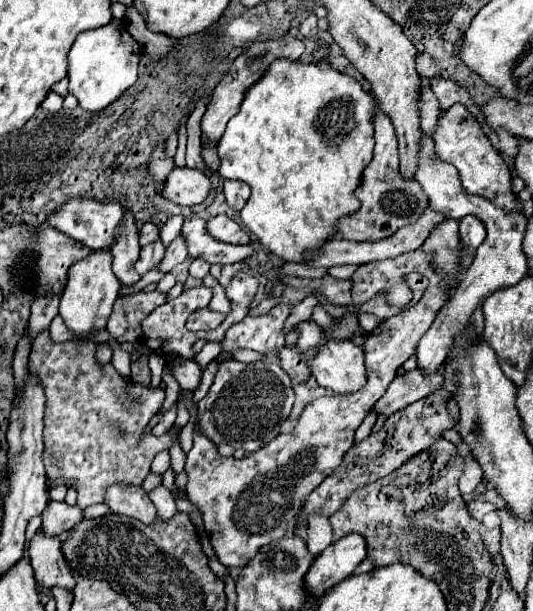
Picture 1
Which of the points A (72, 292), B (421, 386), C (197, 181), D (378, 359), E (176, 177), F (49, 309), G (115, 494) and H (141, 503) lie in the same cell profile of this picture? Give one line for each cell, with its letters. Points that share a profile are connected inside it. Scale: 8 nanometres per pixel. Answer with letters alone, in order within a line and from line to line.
A
B
C E
D
F
G H

